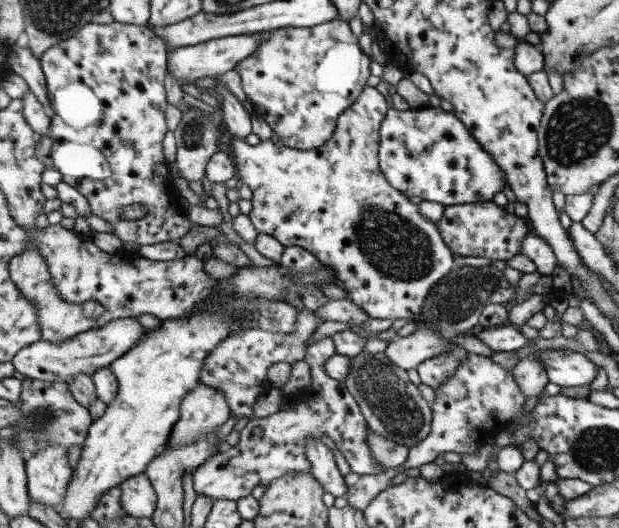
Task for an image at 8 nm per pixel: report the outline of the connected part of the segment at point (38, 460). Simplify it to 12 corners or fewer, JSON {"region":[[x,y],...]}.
{"region":[[67,449],[26,466],[32,500],[60,508],[74,477]]}

